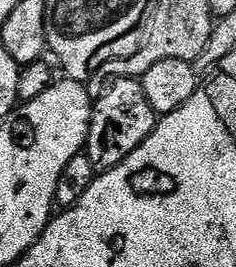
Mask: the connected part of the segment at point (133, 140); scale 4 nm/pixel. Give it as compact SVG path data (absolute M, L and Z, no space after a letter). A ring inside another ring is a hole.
M121 77L113 80L109 85L112 86L101 97L97 96L95 98L92 106L90 127L88 128L86 155L90 159L90 163L94 163L94 167L98 171L114 168L118 163L125 161L134 150L142 147L144 140L156 130L158 120L158 114L154 111L154 107L150 107L150 99L146 99L146 91L142 91L137 78Z

